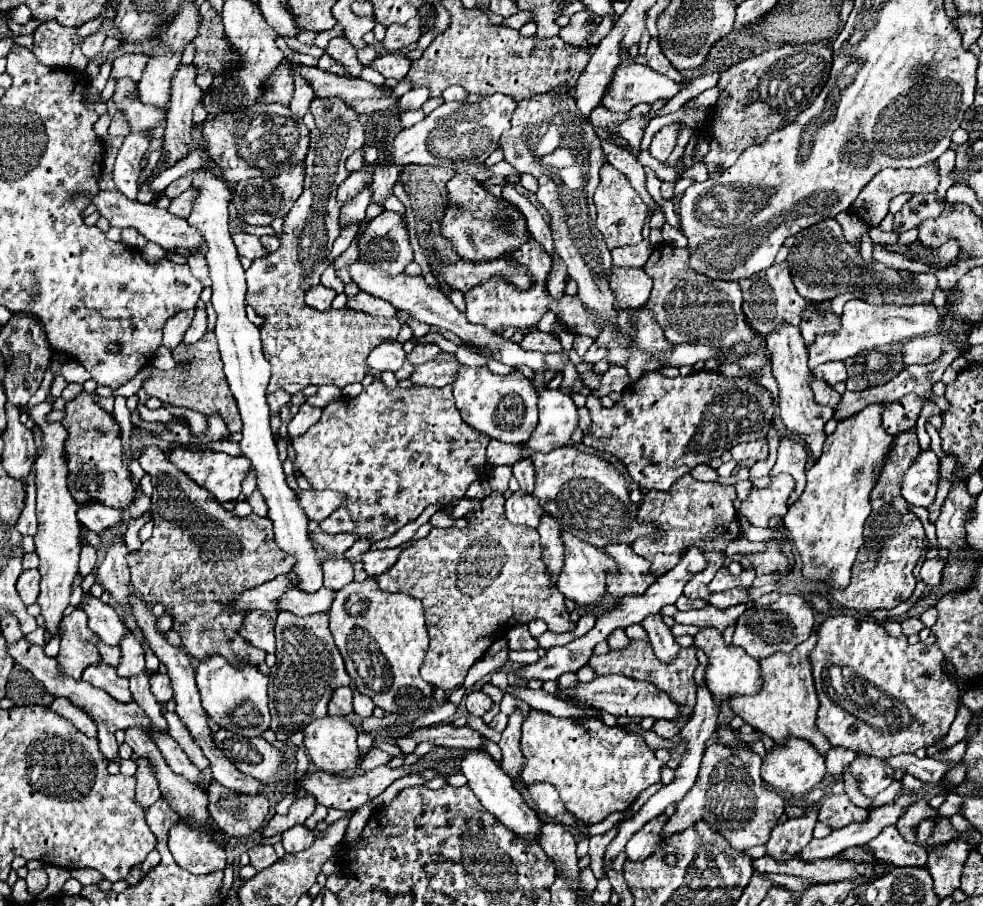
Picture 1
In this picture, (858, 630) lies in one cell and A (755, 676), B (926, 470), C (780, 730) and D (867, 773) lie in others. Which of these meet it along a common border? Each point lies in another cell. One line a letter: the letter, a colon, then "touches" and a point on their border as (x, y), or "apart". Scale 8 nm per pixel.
A: apart
B: apart
C: touches (816, 690)
D: touches (871, 755)

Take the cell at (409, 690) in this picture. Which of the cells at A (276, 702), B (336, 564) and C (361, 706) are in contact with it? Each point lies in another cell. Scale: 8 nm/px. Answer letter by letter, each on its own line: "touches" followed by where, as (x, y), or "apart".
A: touches (338, 649)
B: touches (345, 586)
C: touches (364, 694)

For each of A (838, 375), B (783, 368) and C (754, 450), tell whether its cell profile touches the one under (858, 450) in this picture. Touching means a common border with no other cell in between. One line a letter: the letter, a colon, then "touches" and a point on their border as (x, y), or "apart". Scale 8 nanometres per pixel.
A: apart
B: touches (822, 448)
C: apart

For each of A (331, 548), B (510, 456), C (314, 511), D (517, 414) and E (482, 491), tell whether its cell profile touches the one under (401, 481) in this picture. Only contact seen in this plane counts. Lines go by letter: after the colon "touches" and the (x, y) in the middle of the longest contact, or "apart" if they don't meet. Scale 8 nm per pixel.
A: touches (338, 532)
B: touches (486, 451)
C: touches (338, 507)
D: touches (462, 417)
E: touches (471, 483)

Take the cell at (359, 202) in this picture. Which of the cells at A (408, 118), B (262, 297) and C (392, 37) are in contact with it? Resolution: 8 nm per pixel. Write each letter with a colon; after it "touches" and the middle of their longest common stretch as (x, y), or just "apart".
A: apart
B: touches (339, 216)
C: apart

